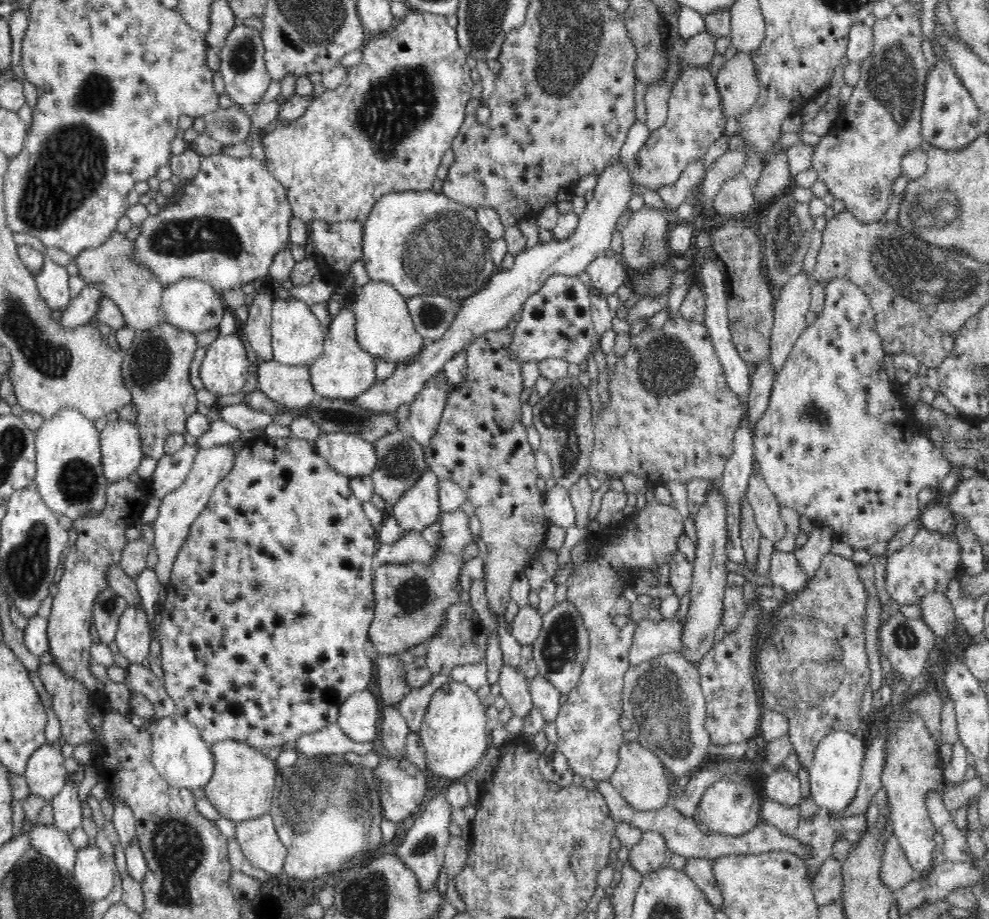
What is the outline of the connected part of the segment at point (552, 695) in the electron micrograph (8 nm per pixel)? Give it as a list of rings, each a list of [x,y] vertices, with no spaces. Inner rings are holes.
[[[537,674],[528,683],[532,706],[540,710],[546,723],[555,721],[561,707],[561,692],[540,674]]]

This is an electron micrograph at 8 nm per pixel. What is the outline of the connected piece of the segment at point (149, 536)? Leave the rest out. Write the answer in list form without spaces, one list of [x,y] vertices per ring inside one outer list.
[[[152,526],[144,527],[143,533],[134,541],[127,541],[120,556],[121,569],[136,580],[138,574],[146,567],[146,557],[148,550],[155,540],[155,532]]]

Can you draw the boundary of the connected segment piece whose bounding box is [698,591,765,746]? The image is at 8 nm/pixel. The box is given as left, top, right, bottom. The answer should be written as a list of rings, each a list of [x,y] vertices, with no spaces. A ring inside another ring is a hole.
[[[756,591],[753,592],[752,600],[744,618],[738,623],[733,633],[726,633],[721,640],[716,641],[715,646],[703,656],[703,660],[698,664],[701,689],[706,699],[705,727],[711,738],[711,743],[718,746],[740,744],[740,742],[758,739],[762,711],[760,710],[759,698],[756,697],[755,678],[752,677],[755,672],[755,666],[752,665],[752,638],[756,638],[756,629],[759,628],[760,618],[765,611],[757,606],[758,593]]]

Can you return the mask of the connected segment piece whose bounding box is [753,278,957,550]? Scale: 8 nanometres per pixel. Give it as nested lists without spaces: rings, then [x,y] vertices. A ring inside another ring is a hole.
[[[836,278],[826,286],[823,312],[817,316],[812,326],[807,326],[802,335],[793,344],[791,356],[782,370],[775,376],[775,382],[768,404],[768,408],[755,424],[753,432],[753,453],[756,463],[760,465],[760,476],[776,497],[781,506],[795,510],[799,515],[809,519],[820,520],[828,525],[834,534],[841,536],[841,541],[855,549],[866,549],[870,544],[886,542],[900,528],[909,522],[919,518],[920,504],[918,492],[922,488],[940,487],[941,482],[951,472],[957,472],[953,464],[944,457],[935,444],[926,436],[922,436],[913,415],[914,405],[910,405],[903,399],[902,390],[892,388],[886,368],[886,352],[880,334],[874,328],[873,310],[869,306],[868,297],[861,292],[860,288],[852,284],[847,278]]]

